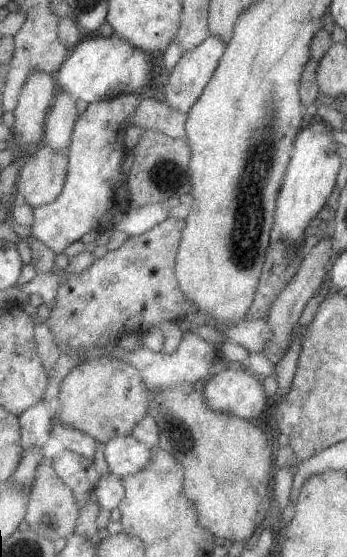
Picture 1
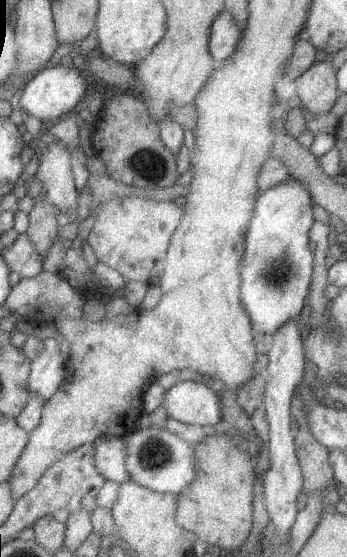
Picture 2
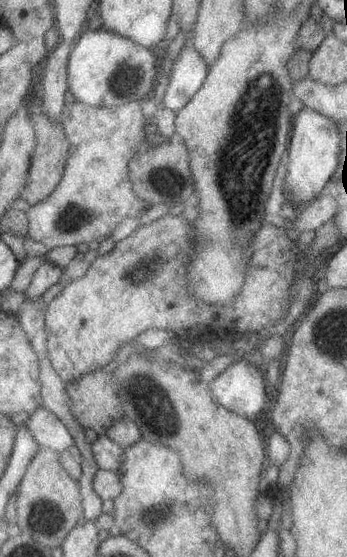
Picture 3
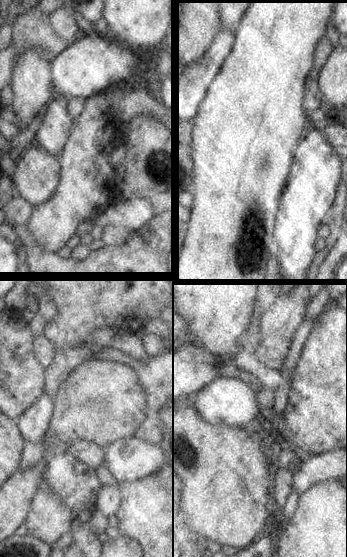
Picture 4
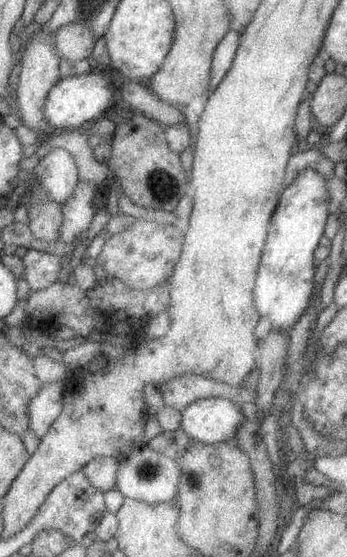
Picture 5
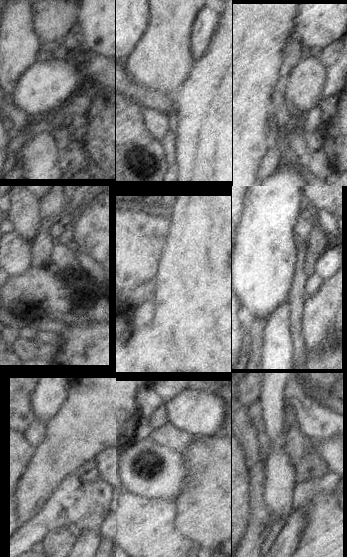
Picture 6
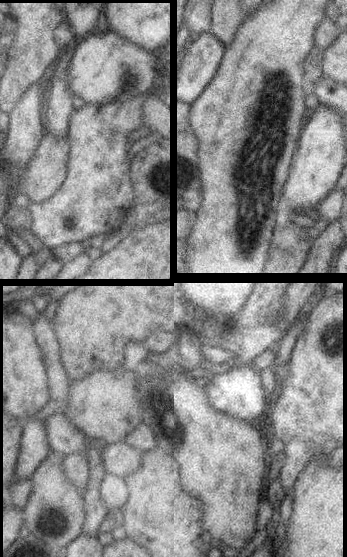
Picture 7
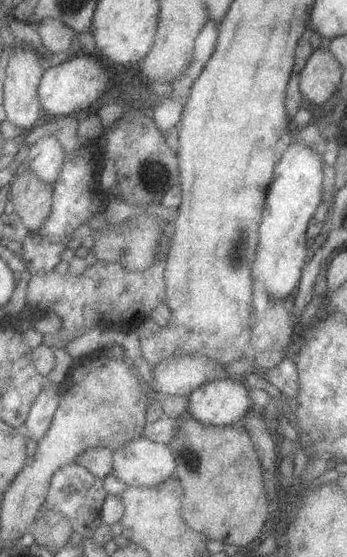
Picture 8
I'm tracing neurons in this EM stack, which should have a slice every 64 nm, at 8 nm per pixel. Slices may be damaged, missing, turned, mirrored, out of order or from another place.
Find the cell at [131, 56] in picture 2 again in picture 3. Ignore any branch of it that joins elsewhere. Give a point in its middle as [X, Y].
[139, 4]

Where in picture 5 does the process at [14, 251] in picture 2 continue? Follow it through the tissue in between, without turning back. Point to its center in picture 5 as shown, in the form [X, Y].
[43, 270]

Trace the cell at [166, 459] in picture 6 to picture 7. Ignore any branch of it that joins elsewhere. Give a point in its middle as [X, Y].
[121, 459]

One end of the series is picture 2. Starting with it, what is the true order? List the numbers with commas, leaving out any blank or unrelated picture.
2, 6, 5, 8, 4, 1, 7, 3

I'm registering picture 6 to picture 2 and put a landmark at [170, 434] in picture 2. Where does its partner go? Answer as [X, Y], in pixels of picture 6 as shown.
[166, 444]

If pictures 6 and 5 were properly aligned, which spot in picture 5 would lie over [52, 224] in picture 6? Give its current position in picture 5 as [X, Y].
[73, 243]

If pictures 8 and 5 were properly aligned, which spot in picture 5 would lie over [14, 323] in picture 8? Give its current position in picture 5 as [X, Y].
[19, 329]

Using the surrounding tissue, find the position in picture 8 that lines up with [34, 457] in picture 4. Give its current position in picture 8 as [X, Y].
[37, 464]

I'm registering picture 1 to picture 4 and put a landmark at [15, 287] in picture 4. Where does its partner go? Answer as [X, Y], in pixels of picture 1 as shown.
[17, 285]

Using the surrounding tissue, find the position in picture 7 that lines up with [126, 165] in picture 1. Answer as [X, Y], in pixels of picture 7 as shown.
[122, 167]

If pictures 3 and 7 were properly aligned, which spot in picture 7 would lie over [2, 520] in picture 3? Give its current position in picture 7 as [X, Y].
[8, 520]

